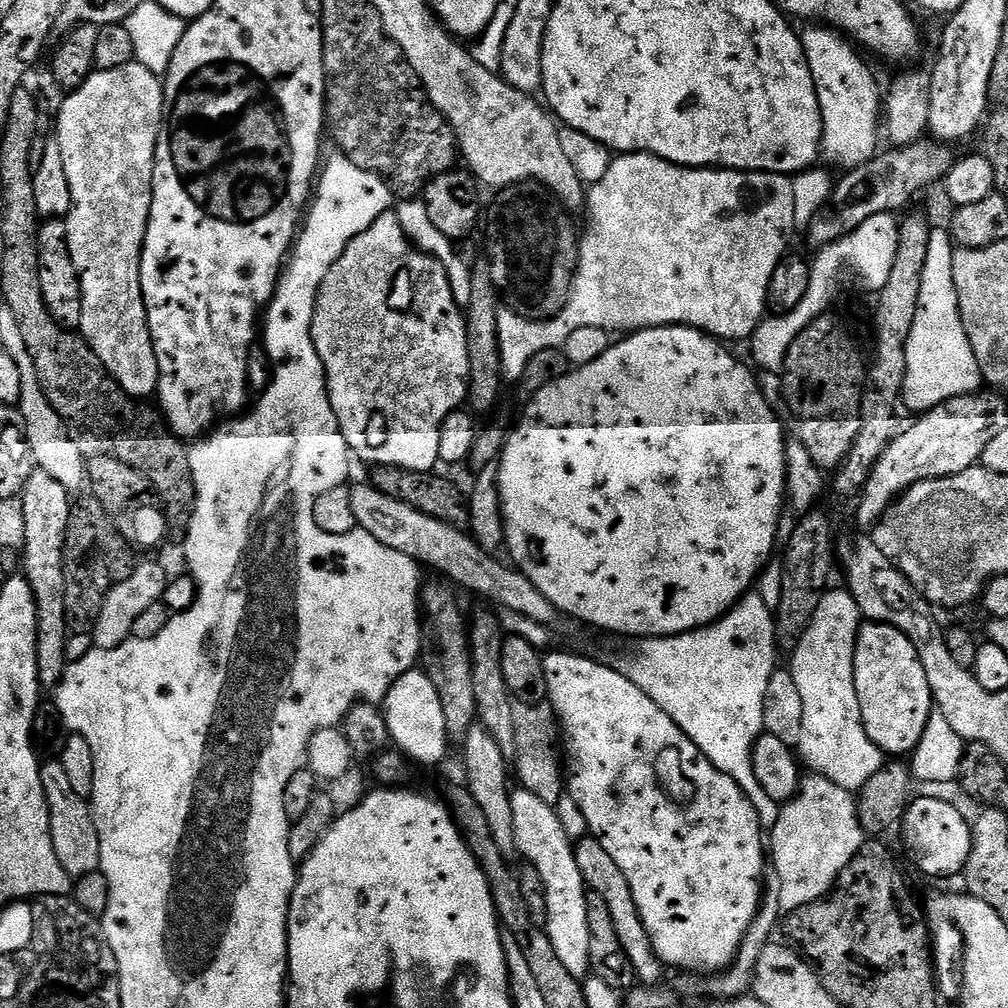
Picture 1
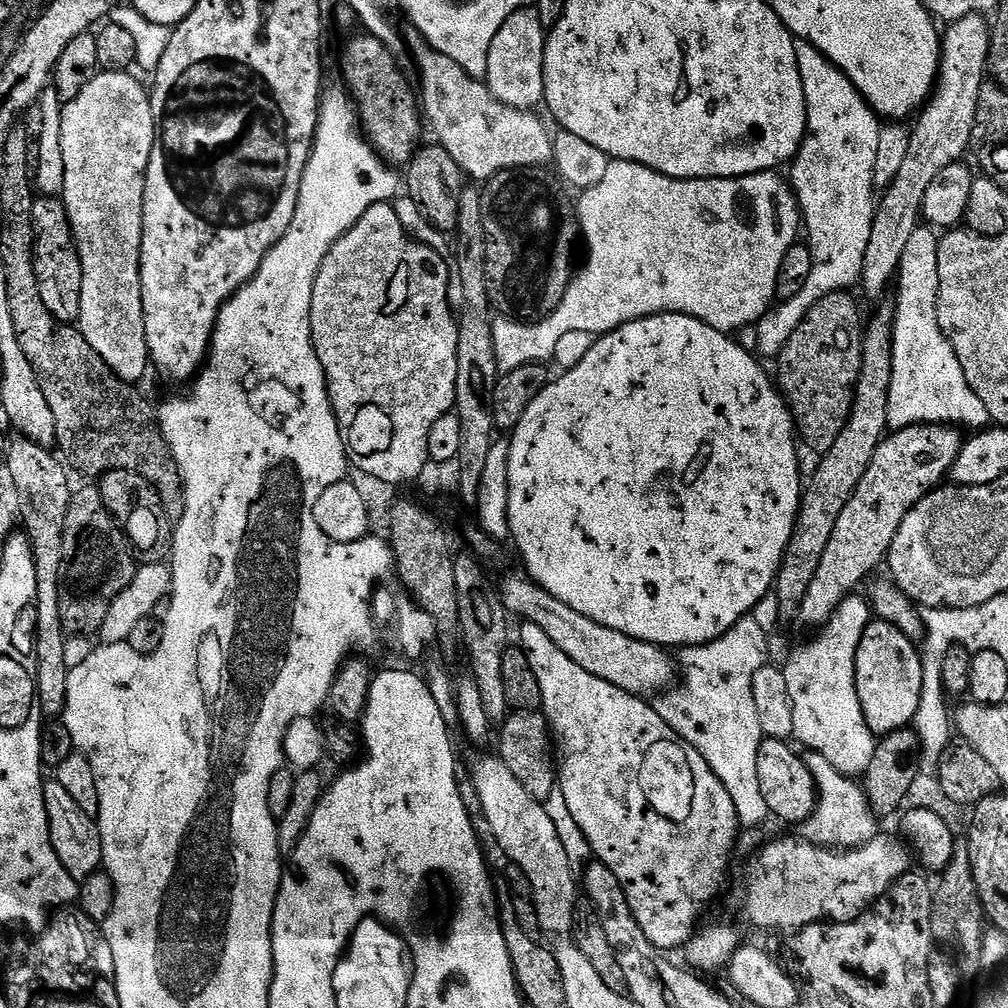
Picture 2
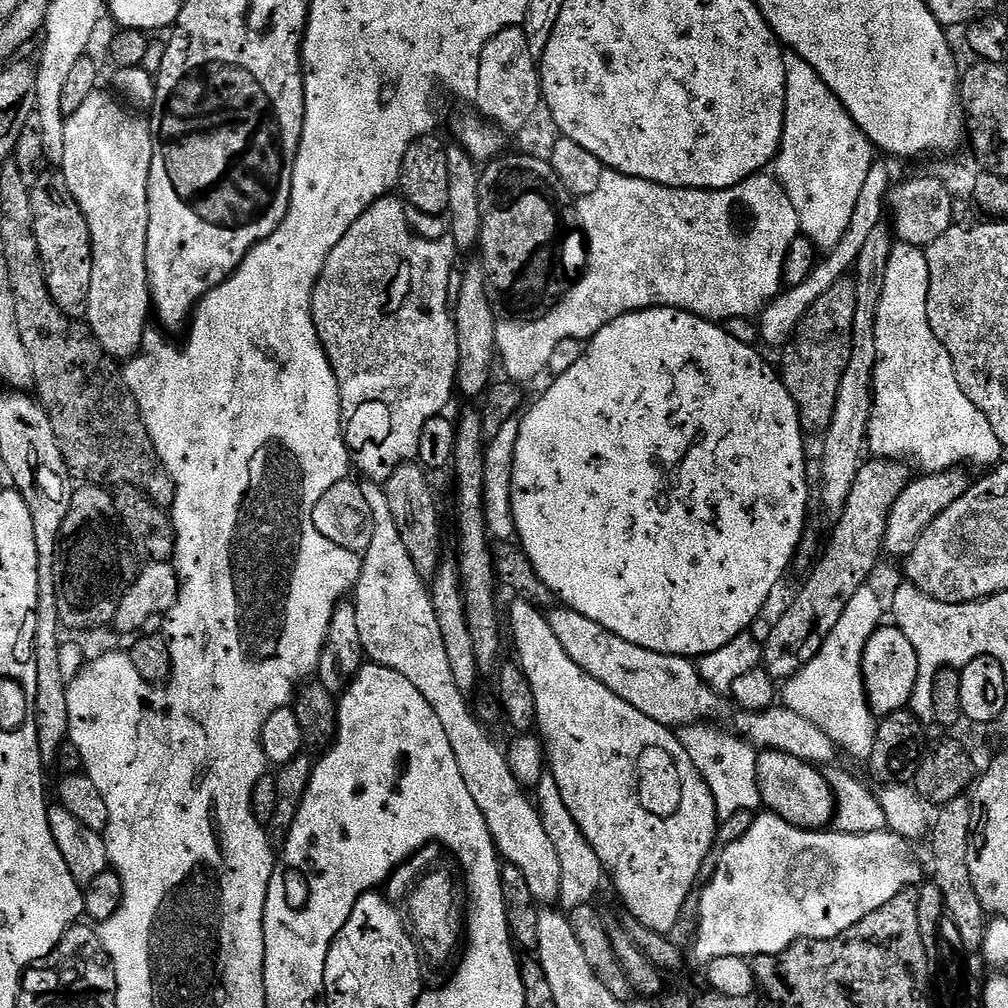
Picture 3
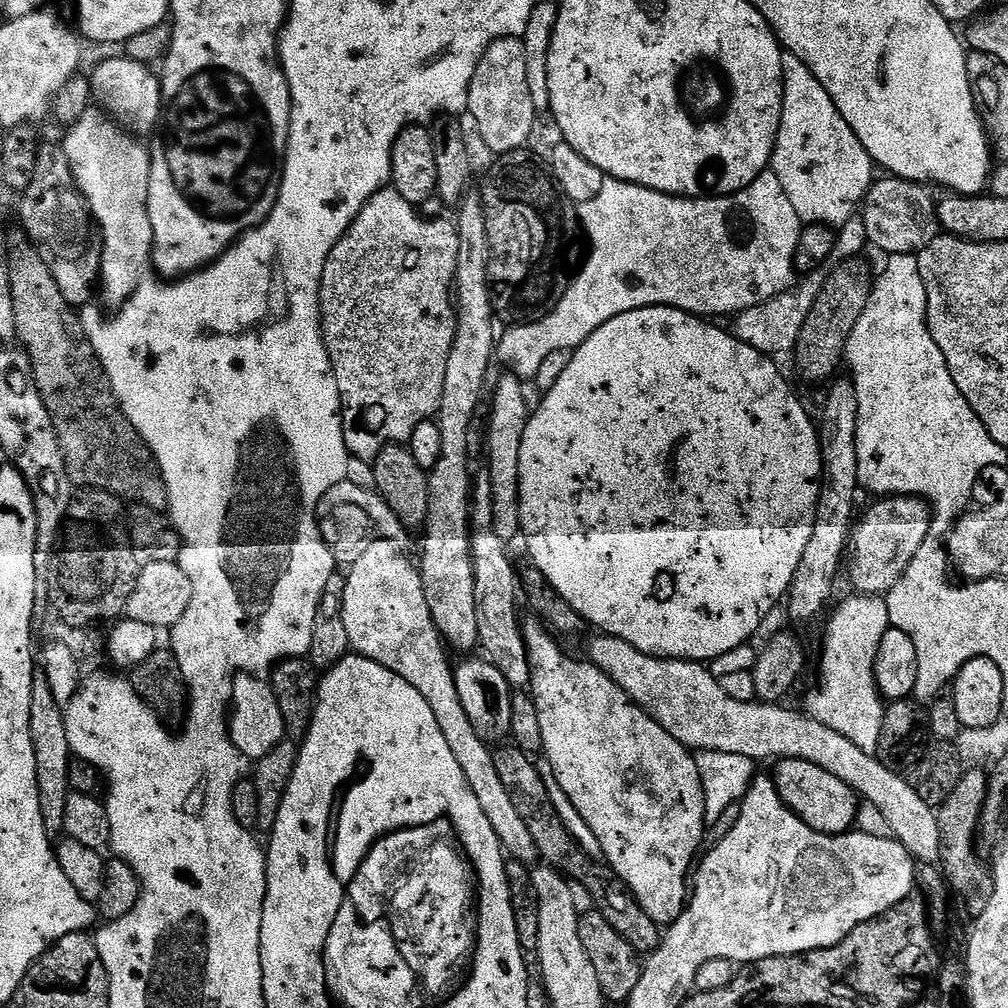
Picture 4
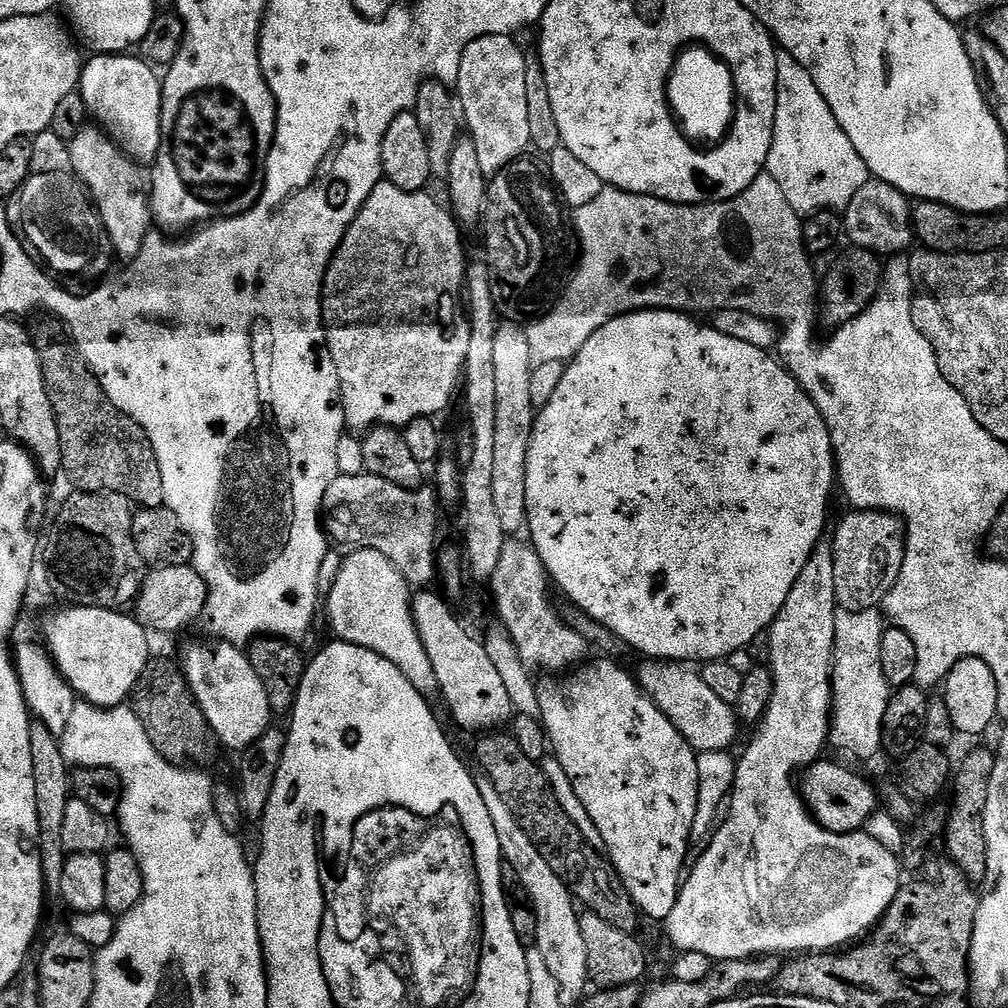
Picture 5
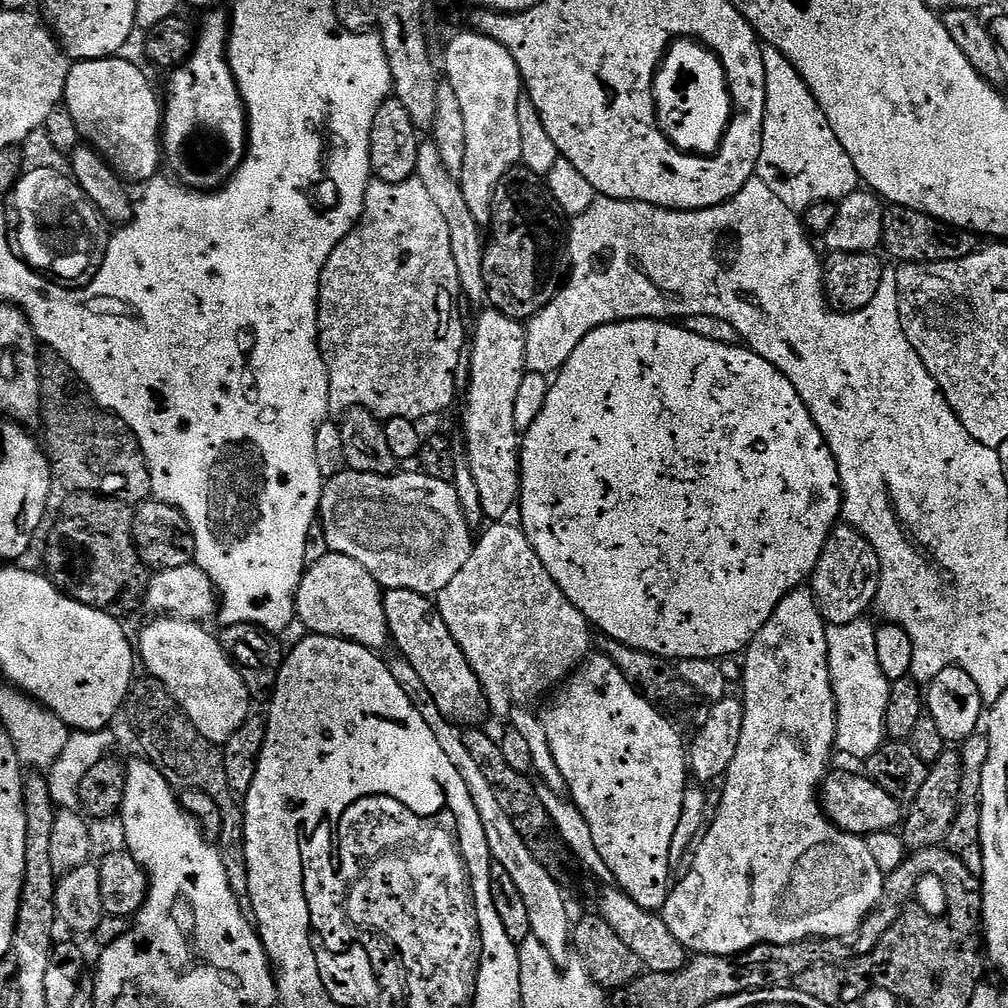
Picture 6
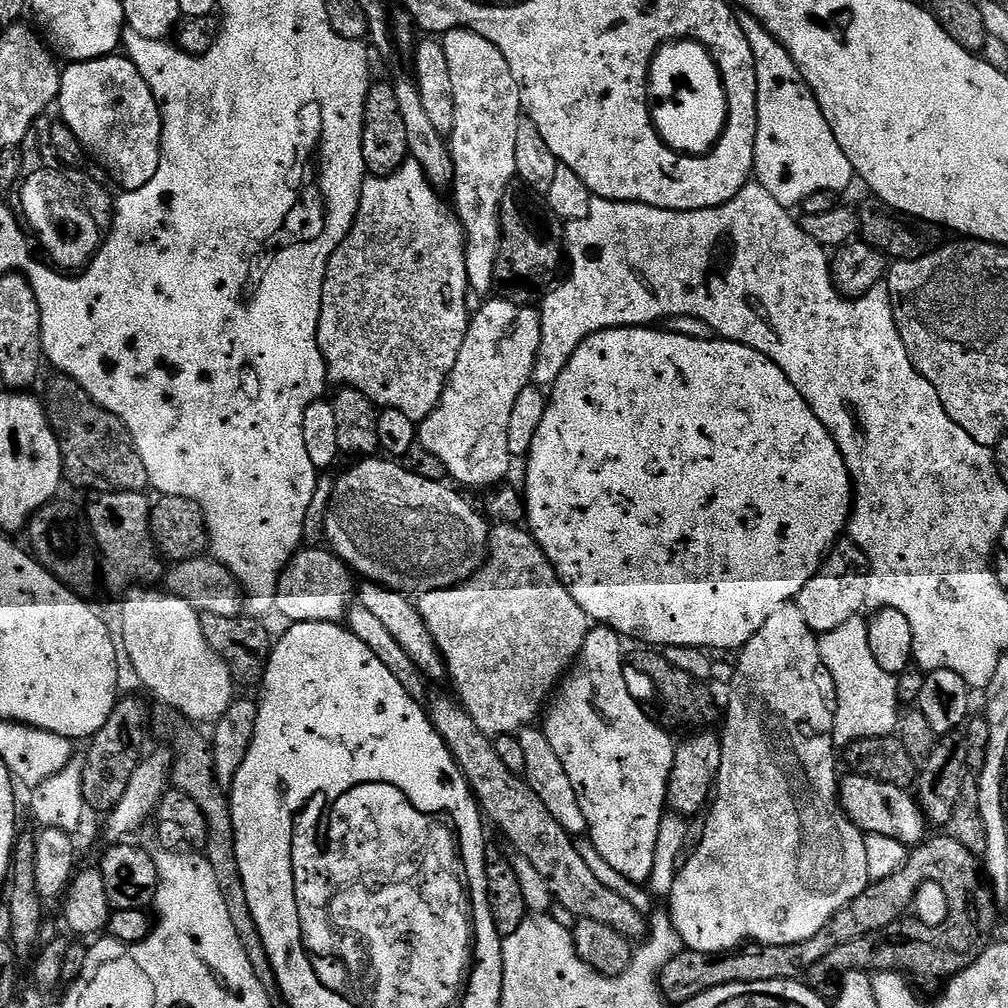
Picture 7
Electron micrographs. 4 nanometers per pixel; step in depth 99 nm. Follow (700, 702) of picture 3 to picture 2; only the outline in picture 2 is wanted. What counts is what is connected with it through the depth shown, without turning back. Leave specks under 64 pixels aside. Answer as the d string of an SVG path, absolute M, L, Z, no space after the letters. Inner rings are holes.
M508 576L498 584L504 608L513 617L521 616L519 618L521 621L546 630L550 642L554 642L554 646L558 646L558 650L562 650L566 658L578 662L582 670L590 670L594 678L602 678L618 686L618 690L641 698L655 697L673 683L672 675L674 677L677 675L677 665L673 657L671 660L668 657L671 655L660 645L647 644L638 638L618 634L618 630L610 630L586 618L586 614L578 614L578 610L570 610L566 602L558 602L558 598L554 598L540 585L533 584L531 579L521 576Z

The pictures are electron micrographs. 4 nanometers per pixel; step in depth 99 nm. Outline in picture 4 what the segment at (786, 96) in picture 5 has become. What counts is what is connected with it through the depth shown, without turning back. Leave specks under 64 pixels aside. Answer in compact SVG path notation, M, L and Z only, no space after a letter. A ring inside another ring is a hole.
M782 51L782 74L784 75L784 105L780 129L776 135L776 148L772 151L770 171L782 182L782 190L786 190L786 198L790 198L790 206L799 214L804 224L827 224L836 230L847 220L857 215L863 205L868 189L874 183L874 165L870 154L858 142L858 138L850 130L850 126L838 114L838 106L826 94L822 82L810 74L810 70L794 54Z

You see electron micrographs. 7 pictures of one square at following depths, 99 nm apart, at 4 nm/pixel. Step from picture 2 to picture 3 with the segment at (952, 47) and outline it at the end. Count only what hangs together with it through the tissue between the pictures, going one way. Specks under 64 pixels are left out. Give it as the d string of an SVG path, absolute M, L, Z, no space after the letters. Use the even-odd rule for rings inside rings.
M880 223L871 231L870 238L863 244L863 249L857 258L854 267L854 279L856 282L856 309L854 310L854 334L852 335L852 353L850 362L842 376L842 382L838 388L838 402L834 404L834 418L830 422L827 432L823 433L824 457L820 460L820 500L824 503L824 512L832 522L838 520L846 506L846 500L850 495L851 486L858 474L862 461L866 456L866 441L868 438L868 423L872 417L872 379L876 369L876 315L882 298L882 290L886 286L886 272L890 266L892 250L894 247L894 232L887 223Z

